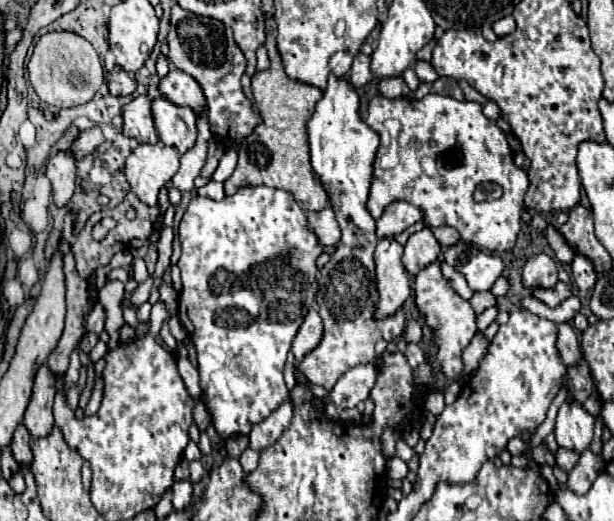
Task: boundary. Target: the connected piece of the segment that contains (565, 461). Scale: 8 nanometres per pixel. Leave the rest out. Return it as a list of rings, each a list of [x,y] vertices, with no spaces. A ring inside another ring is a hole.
[[[559,449],[559,453],[555,455],[555,459],[557,459],[557,465],[559,465],[565,473],[569,473],[569,469],[573,469],[573,465],[577,465],[577,461],[579,461],[577,453],[567,451],[567,449]]]

